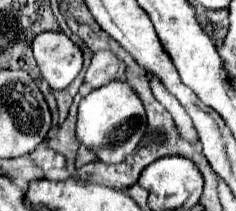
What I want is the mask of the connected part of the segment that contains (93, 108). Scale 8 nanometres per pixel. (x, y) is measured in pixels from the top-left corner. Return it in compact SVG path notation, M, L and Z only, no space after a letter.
M112 82L100 90L92 90L86 98L80 100L78 106L78 122L76 122L76 138L82 146L96 154L96 160L104 164L120 164L128 156L132 156L146 136L148 120L146 110L136 96L136 92L126 82Z

